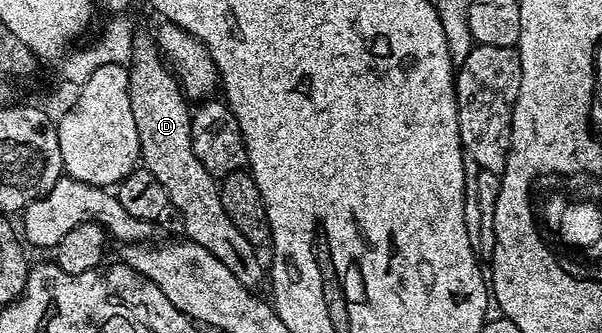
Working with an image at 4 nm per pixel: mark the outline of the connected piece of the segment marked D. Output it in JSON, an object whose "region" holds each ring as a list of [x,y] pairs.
{"region":[[[141,31],[136,32],[132,39],[132,53],[129,62],[129,103],[133,107],[133,120],[137,123],[137,139],[139,140],[139,155],[141,158],[142,168],[147,169],[153,175],[157,175],[157,183],[161,183],[161,187],[165,187],[167,192],[167,199],[172,210],[176,209],[179,212],[179,217],[183,220],[183,229],[186,240],[195,241],[201,247],[205,247],[205,251],[209,251],[209,255],[213,255],[217,259],[221,259],[221,263],[225,263],[225,267],[229,267],[229,271],[233,271],[233,275],[237,275],[237,279],[241,279],[241,283],[246,289],[254,290],[255,284],[259,280],[264,280],[265,265],[259,262],[256,246],[249,243],[249,239],[245,239],[245,235],[241,235],[241,231],[237,231],[237,227],[233,227],[233,219],[229,219],[229,215],[225,215],[225,207],[221,207],[221,195],[219,194],[219,181],[209,171],[205,171],[205,167],[201,167],[201,159],[197,159],[197,155],[193,155],[193,143],[191,142],[191,114],[192,110],[189,108],[188,102],[185,100],[184,92],[181,90],[180,82],[177,80],[175,74],[165,64],[162,54],[155,43],[154,36],[146,35]]]}

